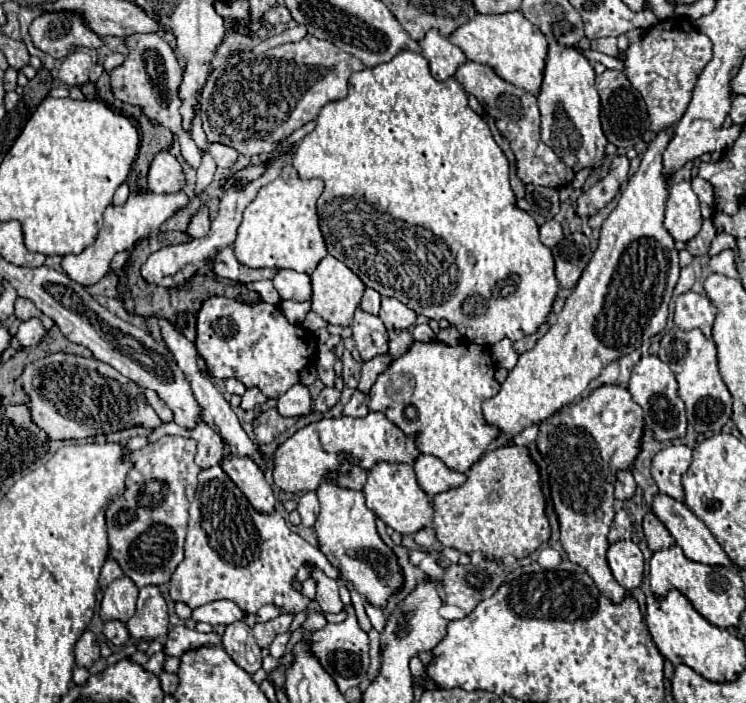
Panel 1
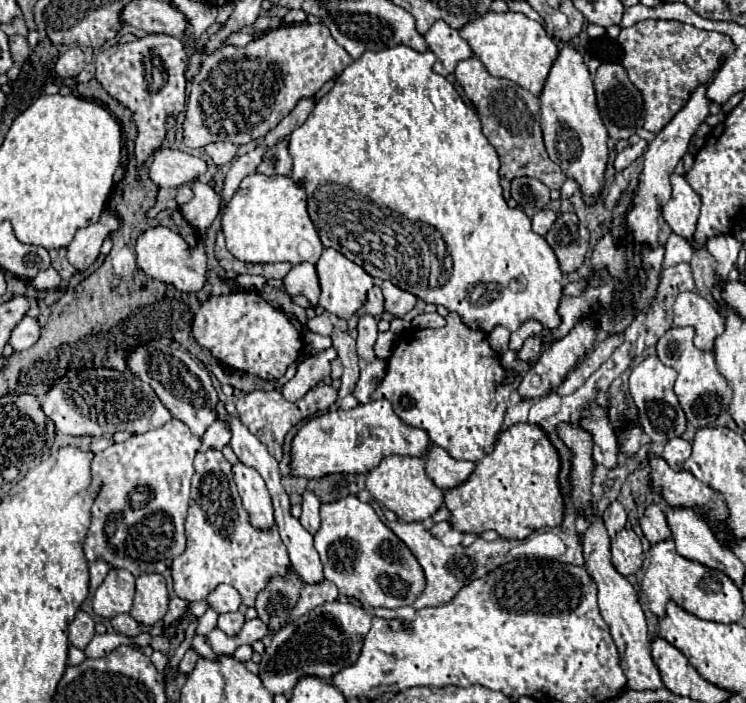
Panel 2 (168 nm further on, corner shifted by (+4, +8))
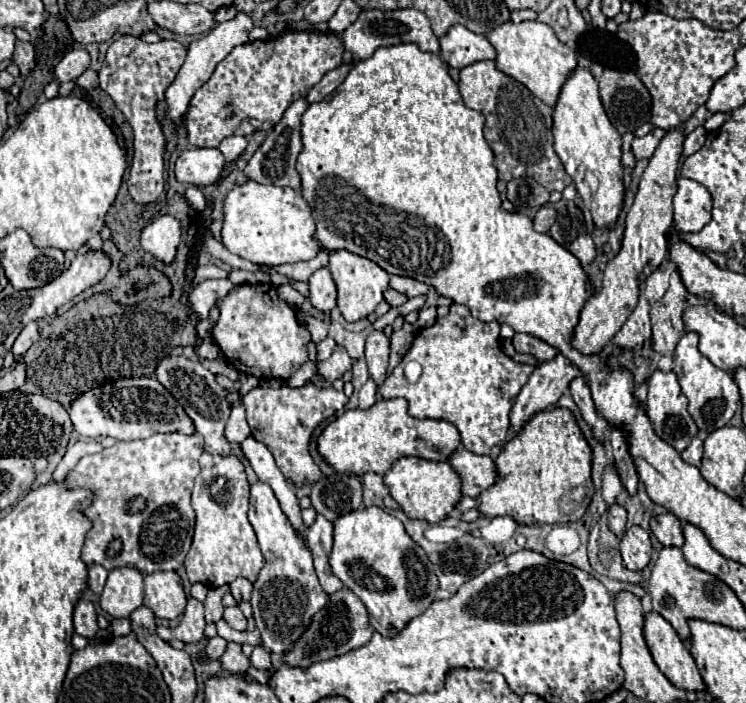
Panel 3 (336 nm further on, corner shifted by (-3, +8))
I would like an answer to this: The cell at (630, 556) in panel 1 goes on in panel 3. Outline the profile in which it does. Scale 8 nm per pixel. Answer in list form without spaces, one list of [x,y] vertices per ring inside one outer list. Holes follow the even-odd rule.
[[[632,525],[630,529],[624,531],[624,537],[620,541],[620,553],[626,569],[632,571],[644,569],[650,563],[650,555],[652,555],[650,535],[642,527]]]

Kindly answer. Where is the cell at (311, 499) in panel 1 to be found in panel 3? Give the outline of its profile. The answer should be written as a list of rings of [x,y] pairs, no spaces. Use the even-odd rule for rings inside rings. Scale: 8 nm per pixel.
[[[318,515],[314,525],[306,533],[306,545],[314,555],[314,567],[324,591],[330,595],[342,589],[344,585],[340,583],[340,579],[336,579],[336,575],[332,575],[332,569],[328,565],[328,555],[332,551],[332,523]]]

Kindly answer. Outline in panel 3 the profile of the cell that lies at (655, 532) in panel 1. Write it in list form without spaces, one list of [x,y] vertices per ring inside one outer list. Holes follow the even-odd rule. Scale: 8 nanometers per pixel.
[[[664,513],[664,515],[654,517],[650,521],[650,529],[658,537],[658,541],[666,547],[682,547],[684,545],[682,521],[672,513]]]

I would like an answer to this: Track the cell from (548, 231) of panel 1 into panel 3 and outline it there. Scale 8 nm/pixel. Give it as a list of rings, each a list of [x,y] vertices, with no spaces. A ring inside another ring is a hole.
[[[544,205],[544,207],[538,209],[538,213],[534,217],[534,229],[538,233],[548,233],[552,223],[554,223],[554,219],[556,219],[556,211],[550,205]]]

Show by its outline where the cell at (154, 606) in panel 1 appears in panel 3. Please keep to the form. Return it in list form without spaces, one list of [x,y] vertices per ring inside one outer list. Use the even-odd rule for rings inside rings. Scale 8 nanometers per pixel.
[[[158,571],[144,577],[144,605],[154,611],[156,617],[176,619],[184,613],[188,603],[182,579],[176,571]]]

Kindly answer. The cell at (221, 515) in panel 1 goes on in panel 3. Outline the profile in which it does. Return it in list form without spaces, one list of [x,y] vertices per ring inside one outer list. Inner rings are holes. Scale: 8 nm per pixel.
[[[206,451],[200,455],[200,475],[196,477],[192,489],[196,531],[184,563],[190,583],[220,587],[224,583],[232,583],[236,577],[246,577],[252,583],[256,581],[258,571],[264,565],[264,557],[258,549],[254,529],[246,517],[248,497],[250,483],[246,479],[244,465],[236,457],[222,457]]]

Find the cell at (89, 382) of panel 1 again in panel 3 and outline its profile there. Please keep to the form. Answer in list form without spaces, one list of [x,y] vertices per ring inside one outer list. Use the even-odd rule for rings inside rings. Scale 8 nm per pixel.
[[[130,377],[86,391],[68,407],[74,429],[86,437],[114,437],[118,441],[146,439],[154,433],[184,433],[194,435],[194,423],[182,405],[166,391],[158,379]]]

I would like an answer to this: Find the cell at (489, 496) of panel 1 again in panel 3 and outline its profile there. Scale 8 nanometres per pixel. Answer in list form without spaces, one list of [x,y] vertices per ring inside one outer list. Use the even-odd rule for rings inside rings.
[[[554,407],[552,411],[536,413],[516,435],[506,443],[496,459],[498,481],[480,495],[480,513],[484,517],[510,515],[524,525],[536,523],[572,523],[582,519],[592,495],[592,449],[584,439],[570,409]]]

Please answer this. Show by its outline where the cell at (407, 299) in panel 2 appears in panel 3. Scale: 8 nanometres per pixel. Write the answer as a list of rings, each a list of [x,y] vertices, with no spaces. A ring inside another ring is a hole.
[[[392,275],[390,277],[390,287],[408,295],[408,297],[416,297],[416,295],[424,295],[428,293],[428,285],[426,283],[420,283],[416,279],[408,279],[408,277],[400,277],[400,275]]]

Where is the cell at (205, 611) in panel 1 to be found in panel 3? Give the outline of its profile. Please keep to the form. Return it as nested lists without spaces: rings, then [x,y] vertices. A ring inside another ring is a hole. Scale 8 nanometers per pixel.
[[[238,577],[236,581],[230,583],[230,593],[234,595],[234,599],[240,603],[240,601],[248,601],[250,599],[250,593],[252,593],[252,583],[244,577]]]

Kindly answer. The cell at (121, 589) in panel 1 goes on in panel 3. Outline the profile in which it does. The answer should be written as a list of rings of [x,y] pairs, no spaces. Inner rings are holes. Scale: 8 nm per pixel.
[[[134,567],[112,569],[100,595],[100,607],[110,617],[128,617],[142,605],[144,583],[142,573]]]

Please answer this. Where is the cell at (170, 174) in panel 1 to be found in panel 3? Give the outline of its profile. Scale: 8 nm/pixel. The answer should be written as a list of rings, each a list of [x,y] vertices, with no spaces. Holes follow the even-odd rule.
[[[190,149],[178,157],[174,173],[182,183],[206,187],[218,181],[224,163],[224,155],[218,149]]]

